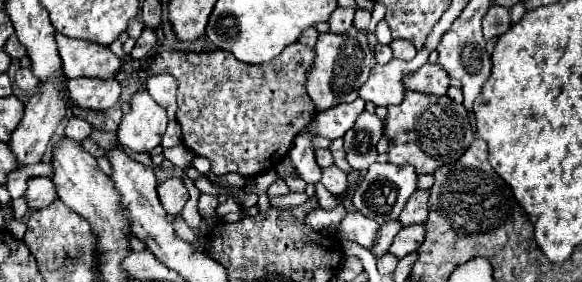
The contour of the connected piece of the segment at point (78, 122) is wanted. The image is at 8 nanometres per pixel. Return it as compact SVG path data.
M72 115L66 123L66 129L64 129L64 135L70 137L70 139L76 139L76 141L84 141L92 131L92 125L84 119L84 117L78 117L78 115Z

